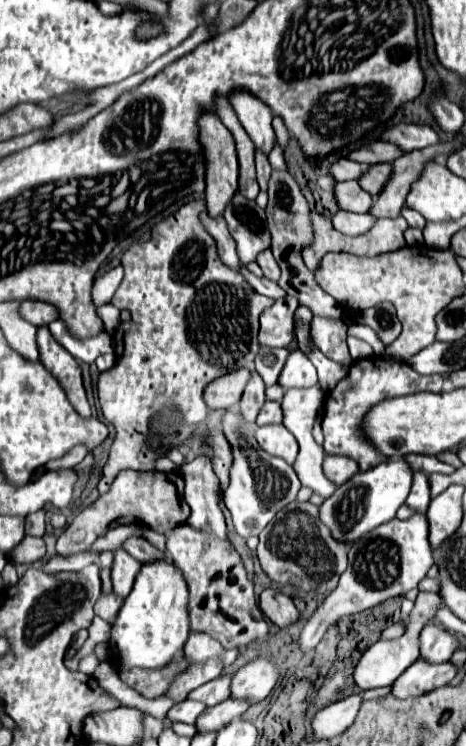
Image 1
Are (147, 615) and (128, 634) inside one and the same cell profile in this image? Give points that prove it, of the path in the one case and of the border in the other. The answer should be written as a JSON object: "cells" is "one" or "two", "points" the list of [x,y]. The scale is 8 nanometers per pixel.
{"cells":"one","points":[[138,624]]}

